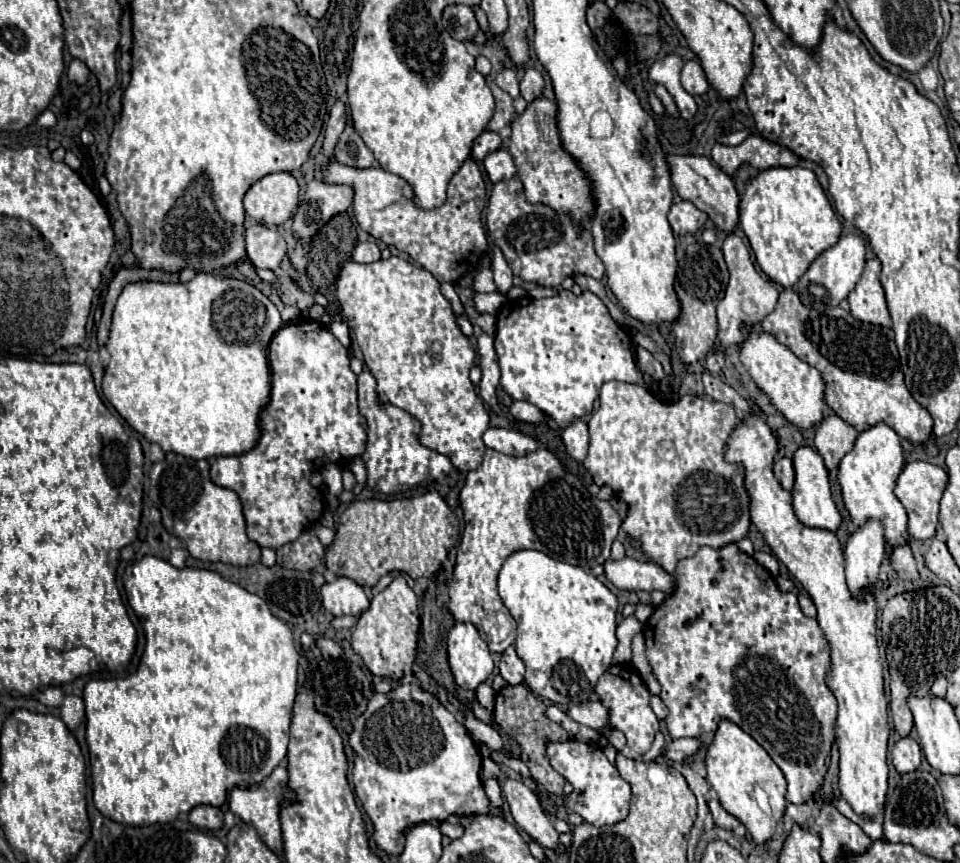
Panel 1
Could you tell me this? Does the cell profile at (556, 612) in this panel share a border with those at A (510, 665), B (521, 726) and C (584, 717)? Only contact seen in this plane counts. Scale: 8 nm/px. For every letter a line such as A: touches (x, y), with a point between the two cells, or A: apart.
A: touches (522, 662)
B: touches (534, 693)
C: touches (576, 704)

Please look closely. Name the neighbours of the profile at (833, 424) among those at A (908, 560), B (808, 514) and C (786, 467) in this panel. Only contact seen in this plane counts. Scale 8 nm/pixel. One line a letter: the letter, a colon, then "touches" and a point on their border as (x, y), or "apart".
A: touches (848, 451)
B: touches (821, 457)
C: apart

